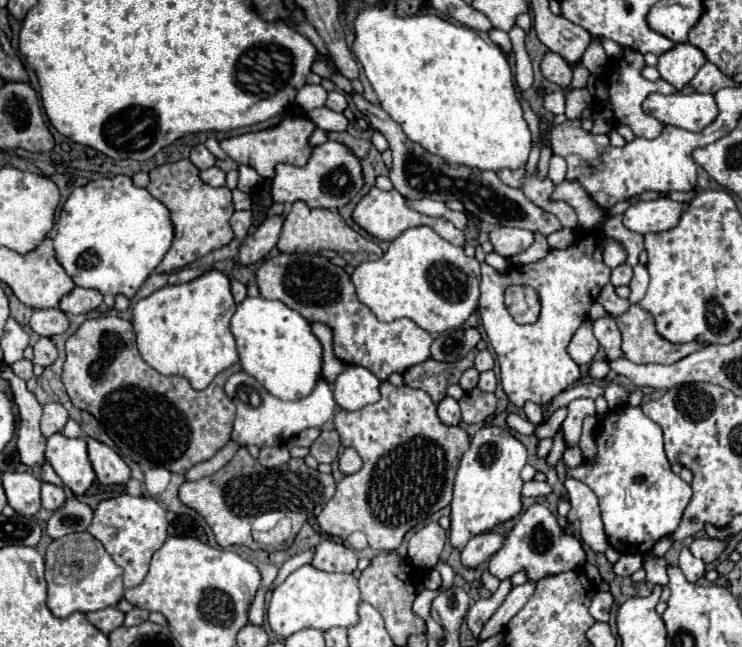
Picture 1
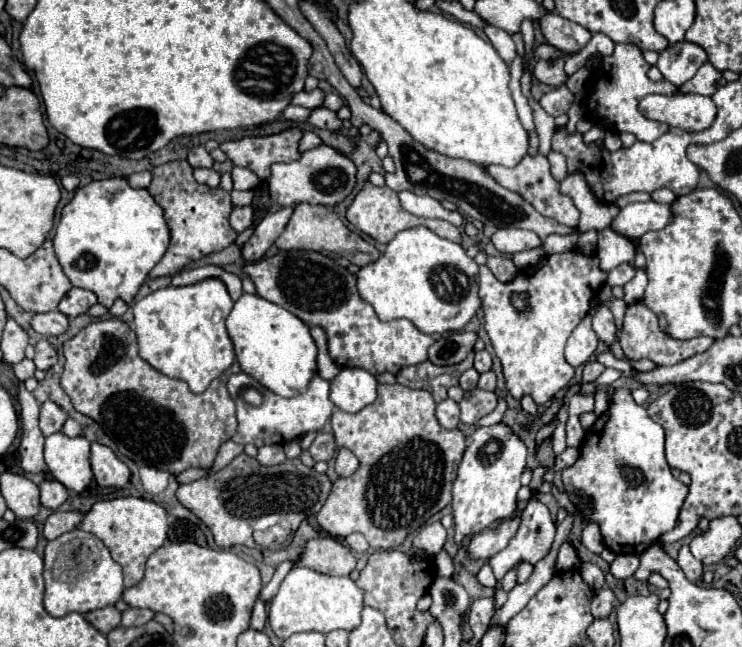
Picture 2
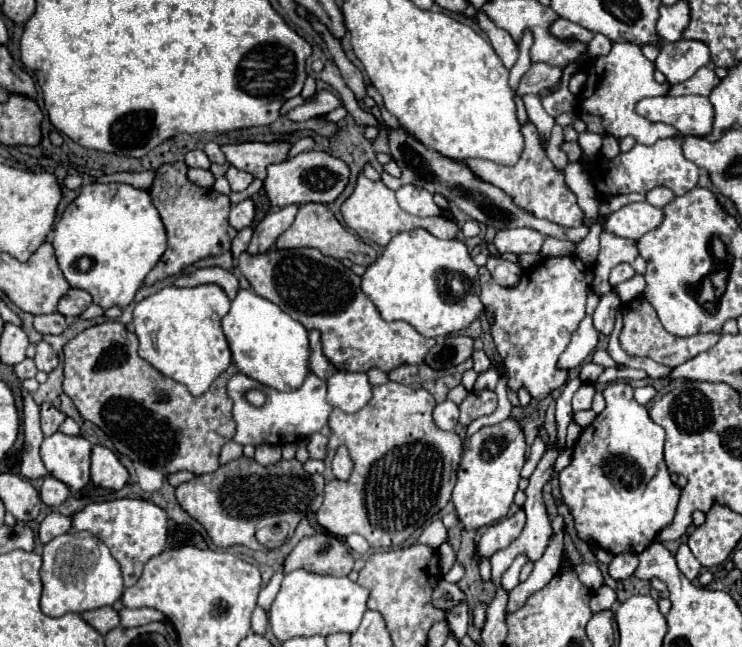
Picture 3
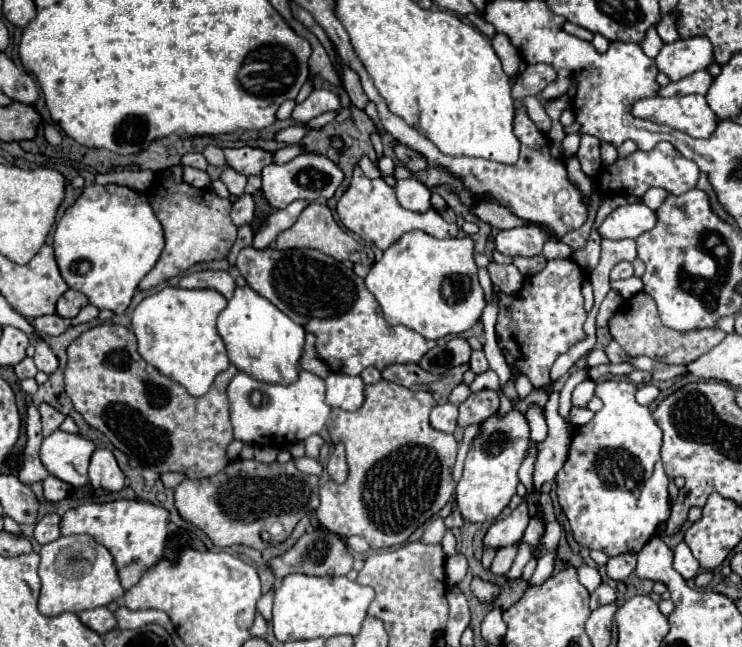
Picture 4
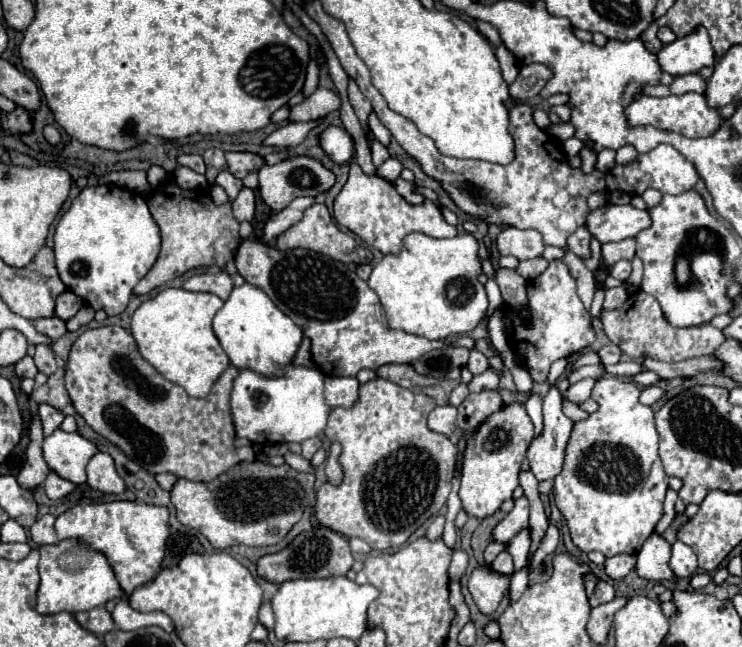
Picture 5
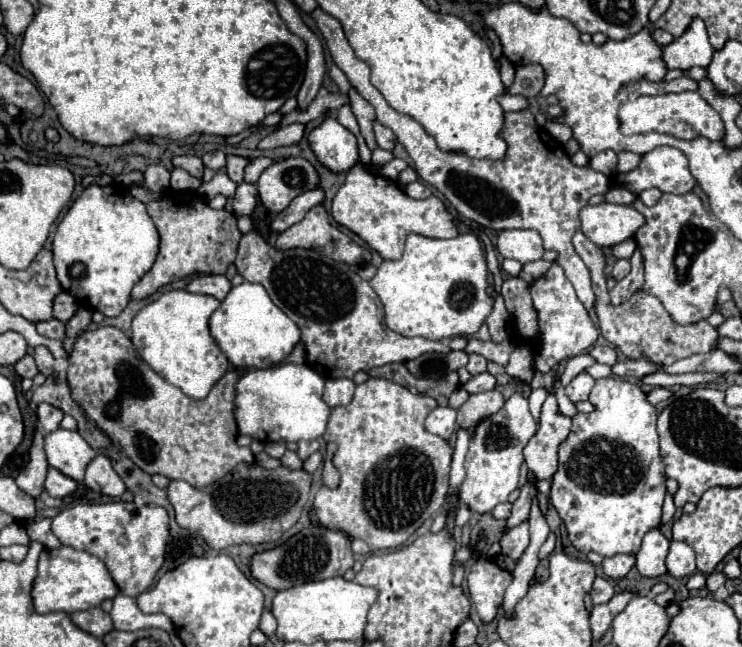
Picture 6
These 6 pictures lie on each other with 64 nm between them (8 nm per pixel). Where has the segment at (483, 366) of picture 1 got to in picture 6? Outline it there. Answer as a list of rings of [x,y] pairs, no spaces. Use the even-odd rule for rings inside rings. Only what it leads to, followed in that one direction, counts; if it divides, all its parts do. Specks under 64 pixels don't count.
[[[470,354],[470,360],[466,364],[468,372],[474,376],[474,374],[480,374],[480,372],[486,372],[486,358],[484,356],[478,356],[478,354]]]

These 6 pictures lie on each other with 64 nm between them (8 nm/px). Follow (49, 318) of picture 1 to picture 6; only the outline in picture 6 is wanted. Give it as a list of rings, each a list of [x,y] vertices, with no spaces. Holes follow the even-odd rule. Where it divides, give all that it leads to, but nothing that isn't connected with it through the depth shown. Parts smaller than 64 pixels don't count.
[[[46,320],[46,322],[38,322],[36,330],[46,336],[46,338],[56,338],[56,340],[64,340],[64,324],[60,320]]]

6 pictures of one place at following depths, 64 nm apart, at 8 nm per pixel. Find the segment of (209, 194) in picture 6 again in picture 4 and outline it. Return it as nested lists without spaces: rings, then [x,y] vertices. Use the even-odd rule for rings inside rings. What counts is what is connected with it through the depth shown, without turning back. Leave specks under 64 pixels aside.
[[[224,168],[224,172],[220,174],[220,180],[226,184],[226,188],[230,190],[230,194],[234,194],[234,196],[242,196],[244,194],[246,176],[240,176],[232,168]]]

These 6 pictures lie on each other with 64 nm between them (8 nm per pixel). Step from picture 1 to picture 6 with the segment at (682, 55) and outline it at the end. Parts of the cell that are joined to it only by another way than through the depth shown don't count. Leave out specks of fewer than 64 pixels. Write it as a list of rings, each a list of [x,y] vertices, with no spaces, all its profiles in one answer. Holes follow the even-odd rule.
[[[694,18],[686,28],[686,32],[674,38],[672,44],[664,46],[662,52],[664,52],[664,62],[670,70],[672,68],[688,70],[692,66],[706,68],[712,60],[714,48],[708,42],[704,22],[700,18]]]

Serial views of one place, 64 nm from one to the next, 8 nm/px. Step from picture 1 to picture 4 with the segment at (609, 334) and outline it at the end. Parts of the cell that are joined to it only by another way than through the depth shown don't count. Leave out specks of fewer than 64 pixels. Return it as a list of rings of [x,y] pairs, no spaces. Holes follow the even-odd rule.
[[[610,290],[600,306],[600,312],[598,312],[598,318],[596,318],[596,324],[598,326],[608,326],[608,318],[618,310],[618,306],[624,302],[622,294],[618,294],[616,290]]]

